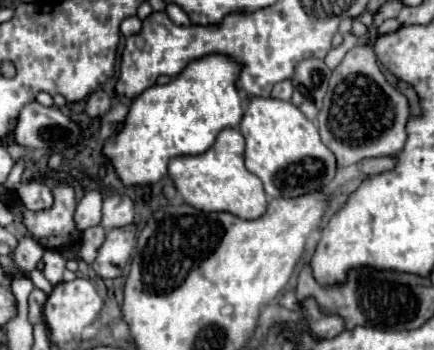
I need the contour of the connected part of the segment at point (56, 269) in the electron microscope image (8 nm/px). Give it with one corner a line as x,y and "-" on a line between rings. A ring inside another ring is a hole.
47,251
47,253
53,253
53,255
43,255
43,261
45,261
43,275
45,275
53,285
59,285
59,283
61,283
61,277
63,277
63,271
65,271
67,259
63,259
57,251

